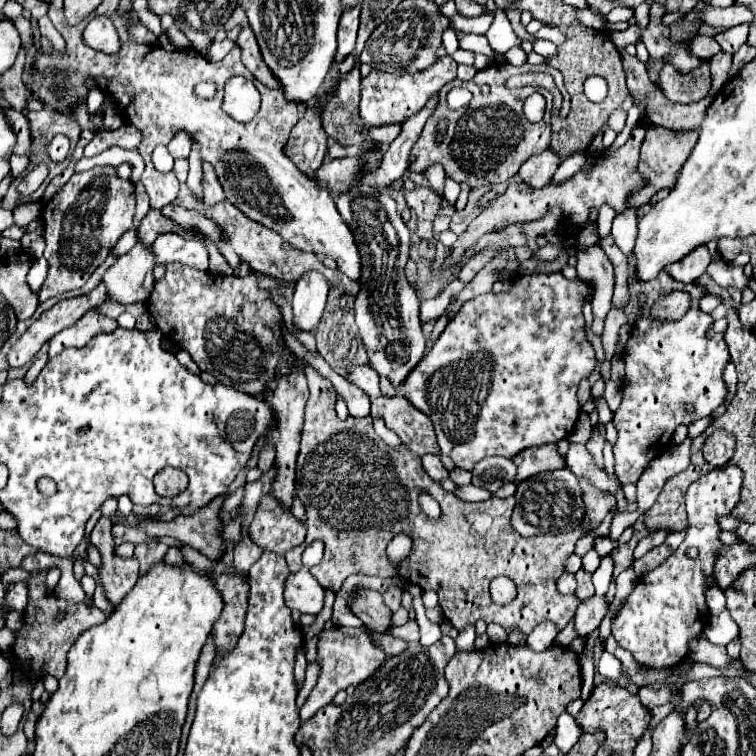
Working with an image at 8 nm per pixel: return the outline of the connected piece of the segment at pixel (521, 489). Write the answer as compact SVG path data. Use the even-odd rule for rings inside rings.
M569 467L533 475L517 485L517 505L511 517L515 531L523 537L527 535L547 535L547 533L563 533L571 531L583 519L583 503L581 503L581 487L575 481L575 475Z

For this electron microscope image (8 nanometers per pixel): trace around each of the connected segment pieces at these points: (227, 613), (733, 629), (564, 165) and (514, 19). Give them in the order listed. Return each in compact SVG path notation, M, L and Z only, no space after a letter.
M219 575L219 591L225 599L225 609L215 623L215 645L219 655L235 645L235 639L243 633L243 621L247 611L247 581L237 575Z
M723 611L721 615L709 619L707 623L707 631L705 631L707 639L715 645L723 645L729 643L731 639L735 639L739 635L739 627L737 623L731 619L731 615L727 611Z
M585 151L576 152L575 154L566 158L558 167L554 176L552 177L553 183L563 183L567 179L581 169L587 162Z
M507 8L504 10L508 19L511 21L511 25L517 36L521 39L525 39L525 41L531 41L531 43L535 43L537 39L535 39L535 35L531 35L528 33L523 25L520 22L521 11L519 9L511 9Z

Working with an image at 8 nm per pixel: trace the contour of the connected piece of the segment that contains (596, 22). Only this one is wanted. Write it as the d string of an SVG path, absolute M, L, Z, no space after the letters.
M589 7L579 9L579 11L577 11L577 19L579 19L579 23L583 23L583 25L587 25L587 27L593 27L593 29L605 29L605 23L603 23L601 19L597 19L597 17L591 13Z

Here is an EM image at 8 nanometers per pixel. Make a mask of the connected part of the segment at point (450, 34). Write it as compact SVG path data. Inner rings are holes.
M447 28L443 32L442 43L448 55L452 55L452 53L459 49L459 43L456 34L451 28Z

